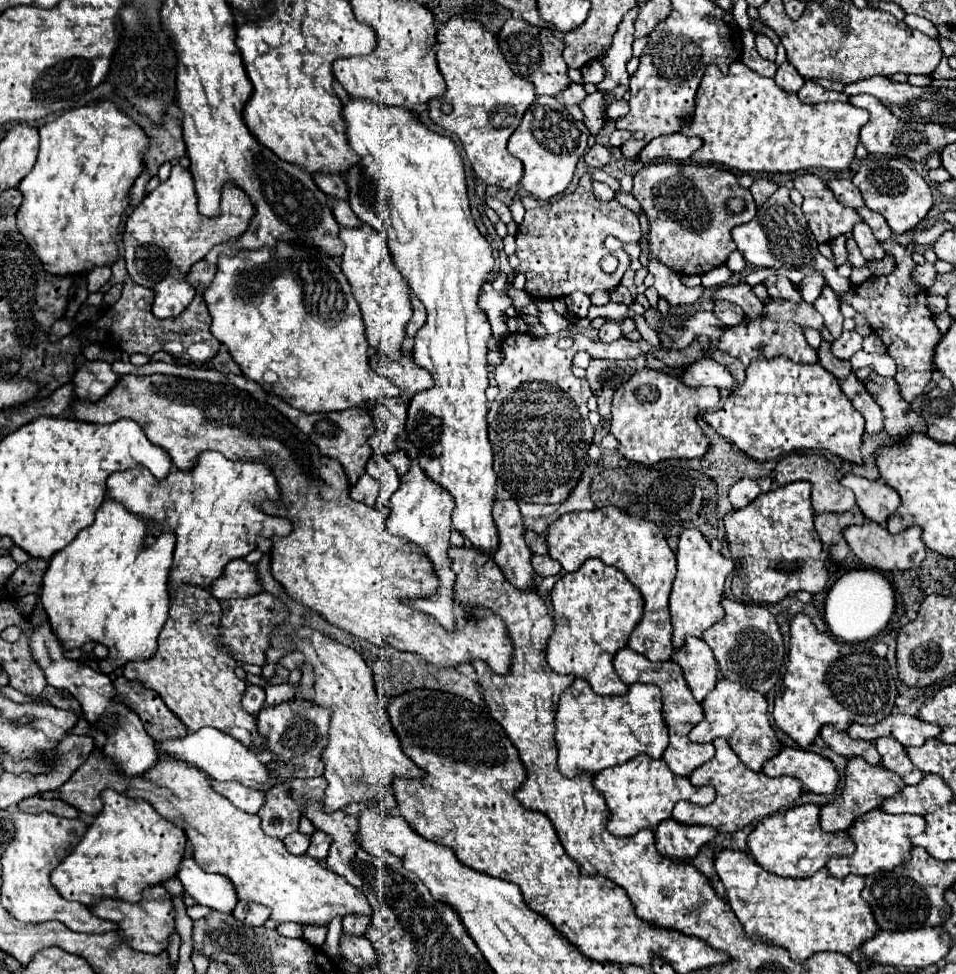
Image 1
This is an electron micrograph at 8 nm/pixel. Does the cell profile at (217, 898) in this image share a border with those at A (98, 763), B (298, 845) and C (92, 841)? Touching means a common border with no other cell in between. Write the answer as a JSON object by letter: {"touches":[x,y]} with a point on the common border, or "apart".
{"A":{"touches":[214,873]},"B":"apart","C":{"touches":[180,861]}}

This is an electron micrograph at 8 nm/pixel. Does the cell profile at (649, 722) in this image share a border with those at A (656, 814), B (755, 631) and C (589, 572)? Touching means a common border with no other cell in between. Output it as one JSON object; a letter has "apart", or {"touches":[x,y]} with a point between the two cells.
{"A":{"touches":[628,760]},"B":"apart","C":{"touches":[598,692]}}

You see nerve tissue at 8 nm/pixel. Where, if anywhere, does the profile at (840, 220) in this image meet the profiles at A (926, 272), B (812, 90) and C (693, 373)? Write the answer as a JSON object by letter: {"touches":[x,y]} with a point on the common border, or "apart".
{"A":"apart","B":"apart","C":"apart"}

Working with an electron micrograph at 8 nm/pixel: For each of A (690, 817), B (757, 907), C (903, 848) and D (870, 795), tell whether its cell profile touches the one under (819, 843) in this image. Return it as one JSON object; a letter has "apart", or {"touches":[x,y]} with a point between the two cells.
{"A":{"touches":[777,813]},"B":{"touches":[778,874]},"C":{"touches":[850,841]},"D":{"touches":[826,830]}}

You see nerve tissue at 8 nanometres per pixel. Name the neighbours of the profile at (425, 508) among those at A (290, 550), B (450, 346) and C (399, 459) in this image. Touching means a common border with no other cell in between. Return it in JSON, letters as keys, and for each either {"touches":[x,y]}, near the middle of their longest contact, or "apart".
{"A":{"touches":[435,572]},"B":{"touches":[433,479]},"C":{"touches":[408,459]}}

